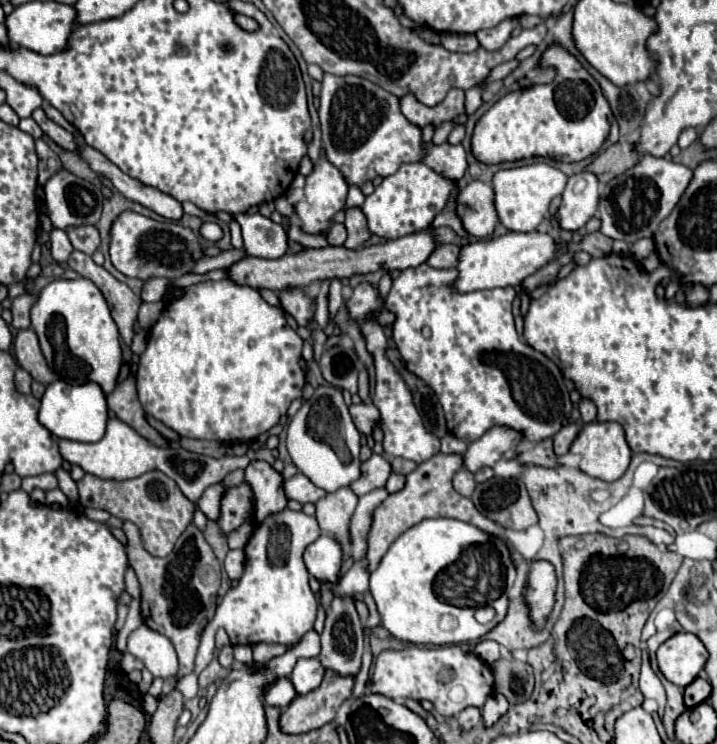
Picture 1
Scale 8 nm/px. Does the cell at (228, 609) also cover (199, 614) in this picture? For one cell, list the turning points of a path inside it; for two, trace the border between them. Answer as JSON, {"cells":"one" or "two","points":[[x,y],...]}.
{"cells":"two","points":[[177,678],[183,678],[183,676],[189,675],[195,670],[196,655],[201,635],[207,624],[213,619],[216,605],[219,601]]}

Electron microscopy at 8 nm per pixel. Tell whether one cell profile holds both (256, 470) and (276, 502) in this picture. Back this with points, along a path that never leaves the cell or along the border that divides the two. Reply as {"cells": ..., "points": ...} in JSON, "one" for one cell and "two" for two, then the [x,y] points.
{"cells":"one","points":[[274,502]]}

